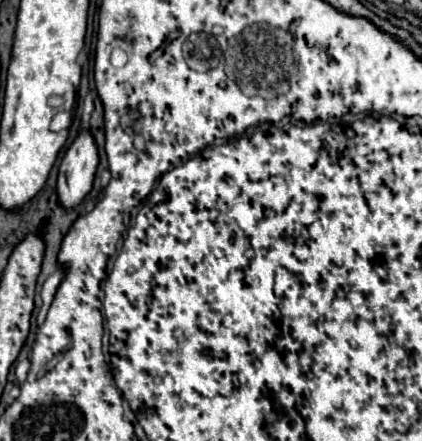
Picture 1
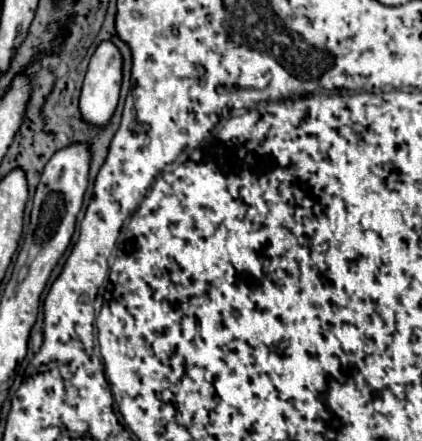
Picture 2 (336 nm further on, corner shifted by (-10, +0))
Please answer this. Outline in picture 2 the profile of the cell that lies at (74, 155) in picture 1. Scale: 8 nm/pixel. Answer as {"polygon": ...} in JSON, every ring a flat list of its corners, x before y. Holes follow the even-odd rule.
{"polygon":[[102,41,90,63,88,63,88,71,86,71,86,79,84,79,84,85,82,85,82,95,80,95,80,111,82,111,82,117,92,123,92,125,98,125,98,127,104,127,116,105,118,105,118,93,120,93,120,85,122,85,122,53,118,51,118,47,112,43,112,41]]}

